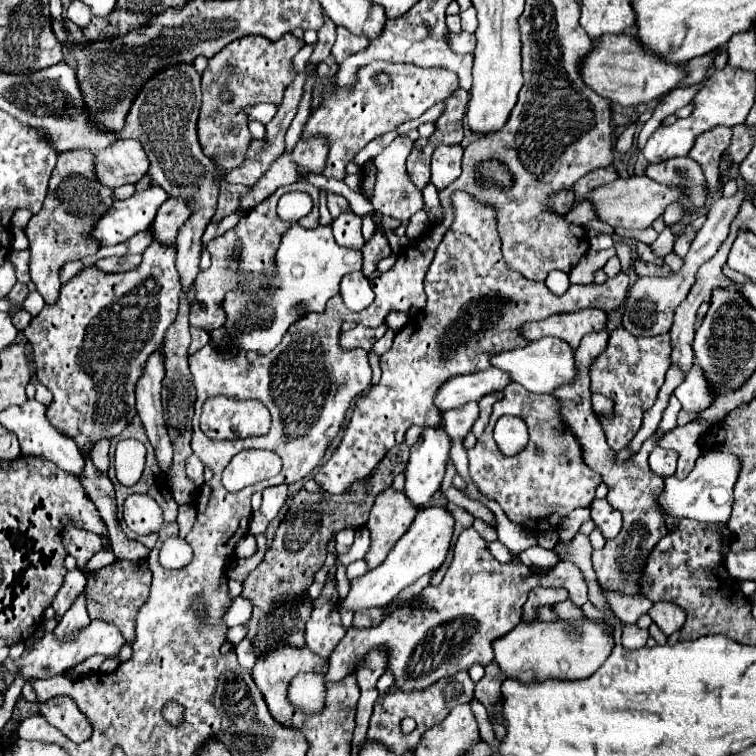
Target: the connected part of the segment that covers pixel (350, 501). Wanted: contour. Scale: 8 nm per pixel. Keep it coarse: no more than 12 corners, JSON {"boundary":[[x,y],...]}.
{"boundary":[[402,442],[340,496],[294,494],[244,580],[258,654],[306,644],[306,590],[330,538],[362,528],[404,472]]}

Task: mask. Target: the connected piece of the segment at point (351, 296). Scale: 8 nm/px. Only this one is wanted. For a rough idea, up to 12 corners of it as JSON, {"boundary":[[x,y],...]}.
{"boundary":[[362,272],[342,278],[340,296],[352,312],[374,300],[370,282]]}

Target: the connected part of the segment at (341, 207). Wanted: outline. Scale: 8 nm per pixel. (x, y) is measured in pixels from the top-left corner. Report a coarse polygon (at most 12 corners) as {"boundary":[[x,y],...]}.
{"boundary":[[326,192],[332,218],[348,210],[348,200],[340,194]]}

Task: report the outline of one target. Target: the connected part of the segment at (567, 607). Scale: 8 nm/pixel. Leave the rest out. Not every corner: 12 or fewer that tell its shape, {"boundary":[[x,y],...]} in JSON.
{"boundary":[[569,599],[552,605],[562,620],[587,618]]}

